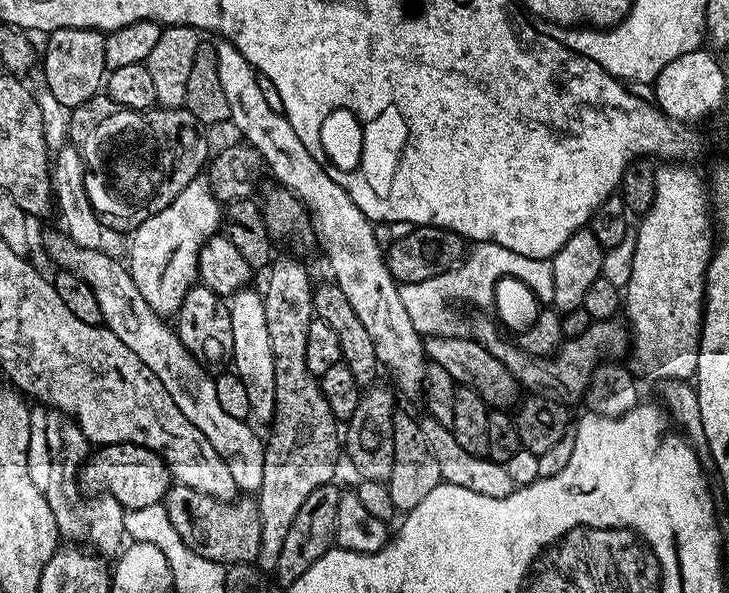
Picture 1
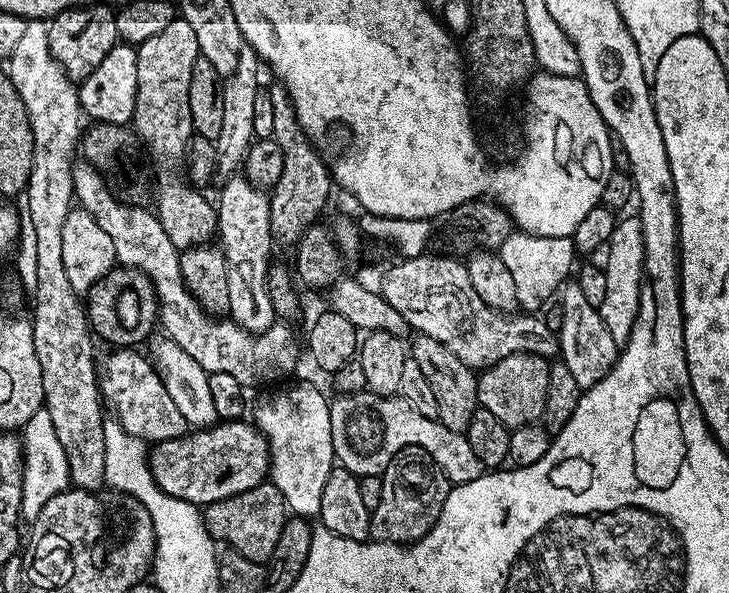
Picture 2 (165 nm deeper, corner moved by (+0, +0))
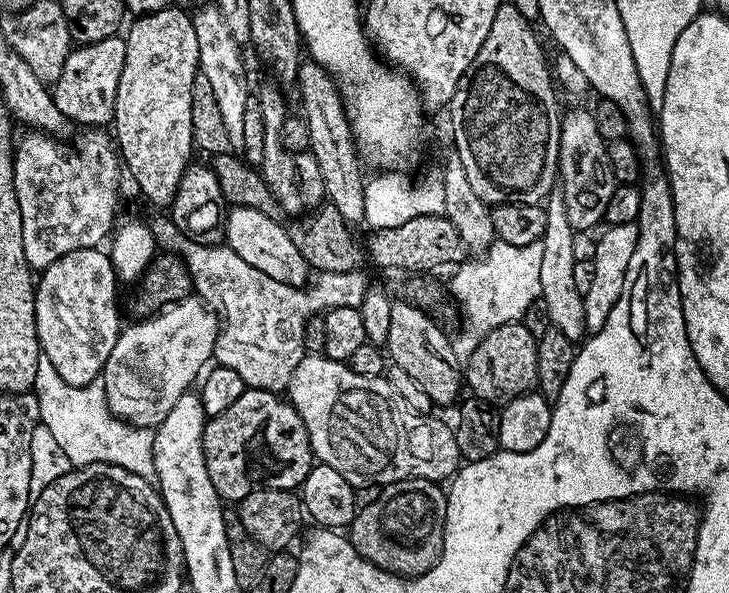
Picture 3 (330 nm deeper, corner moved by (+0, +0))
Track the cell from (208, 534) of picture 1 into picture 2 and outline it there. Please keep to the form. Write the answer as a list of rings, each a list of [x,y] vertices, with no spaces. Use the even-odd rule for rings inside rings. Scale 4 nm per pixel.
[[[265,482],[254,486],[254,490],[246,490],[242,494],[222,498],[218,502],[207,505],[202,515],[213,540],[233,548],[235,552],[246,554],[250,562],[263,565],[267,565],[274,554],[274,546],[278,546],[282,526],[290,518],[285,489],[279,488],[274,482]]]

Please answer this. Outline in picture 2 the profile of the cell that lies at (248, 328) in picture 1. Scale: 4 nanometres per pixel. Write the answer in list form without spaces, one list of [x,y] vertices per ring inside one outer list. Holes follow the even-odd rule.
[[[233,174],[225,179],[217,205],[218,242],[228,263],[230,318],[248,332],[262,333],[277,323],[268,293],[268,266],[274,245],[270,226],[269,195],[253,185],[245,175]]]

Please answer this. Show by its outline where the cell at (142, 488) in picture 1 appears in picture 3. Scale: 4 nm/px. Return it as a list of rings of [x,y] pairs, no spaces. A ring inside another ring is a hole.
[[[245,387],[242,398],[204,426],[204,461],[210,482],[224,502],[239,502],[255,488],[296,490],[314,463],[312,443],[300,411],[283,395]]]

